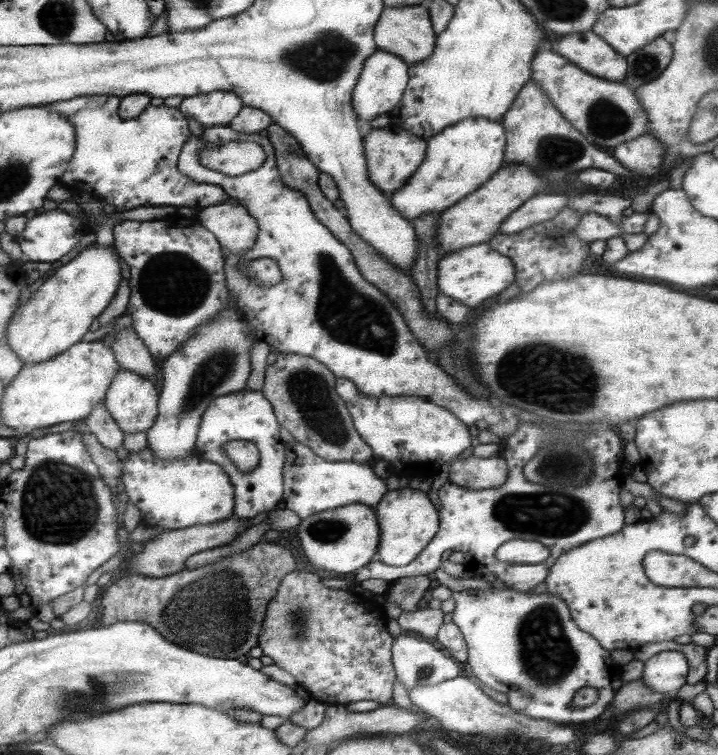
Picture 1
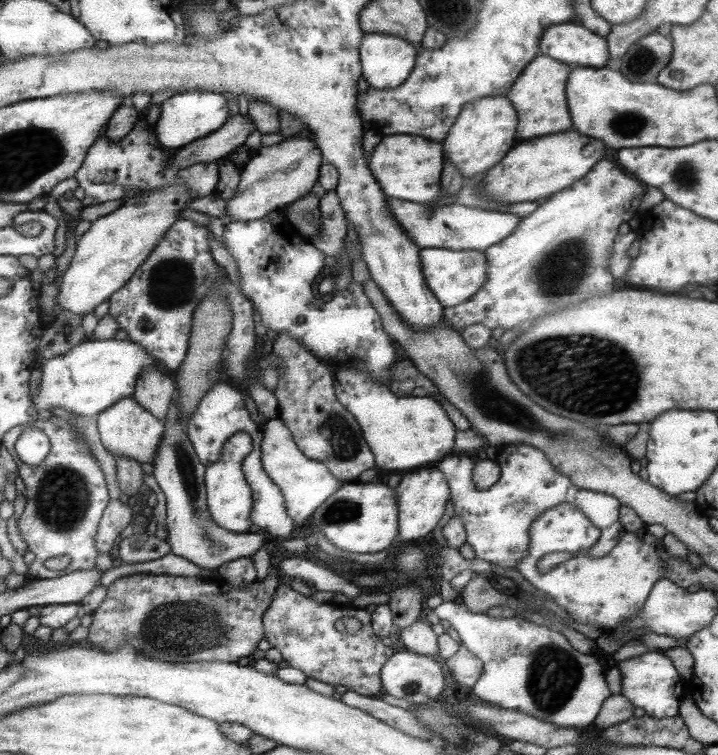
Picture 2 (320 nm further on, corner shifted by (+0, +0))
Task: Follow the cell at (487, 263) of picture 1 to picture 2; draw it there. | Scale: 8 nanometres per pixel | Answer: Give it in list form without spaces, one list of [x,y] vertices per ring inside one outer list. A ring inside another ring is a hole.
[[[445,248],[420,249],[422,274],[430,291],[444,307],[460,305],[470,299],[475,291],[487,280],[485,253],[474,250],[454,250]]]

